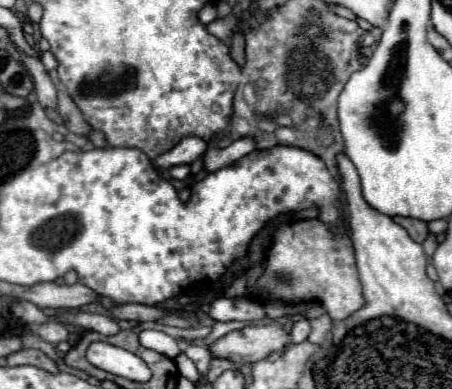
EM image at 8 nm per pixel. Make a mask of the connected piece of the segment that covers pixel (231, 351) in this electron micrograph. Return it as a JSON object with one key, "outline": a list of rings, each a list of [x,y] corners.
{"outline":[[[244,326],[242,330],[228,332],[214,344],[210,344],[210,354],[214,358],[230,360],[234,364],[258,362],[268,358],[272,352],[280,352],[290,344],[290,334],[280,326]]]}

